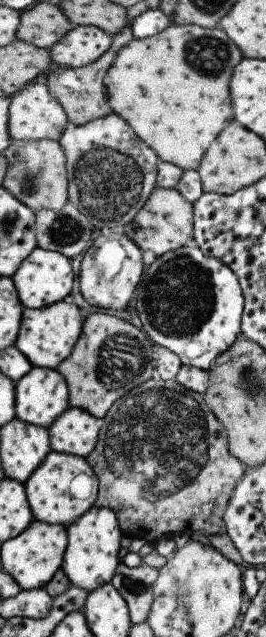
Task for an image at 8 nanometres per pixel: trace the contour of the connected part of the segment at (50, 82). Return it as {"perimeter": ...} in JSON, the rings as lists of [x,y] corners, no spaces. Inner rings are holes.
{"perimeter":[[[126,26],[111,37],[110,47],[92,63],[79,68],[55,66],[49,69],[48,73],[46,73],[45,86],[51,96],[62,106],[68,122],[72,122],[74,125],[82,125],[93,119],[107,116],[111,112],[106,101],[103,77],[117,51],[132,38],[131,26]]]}

